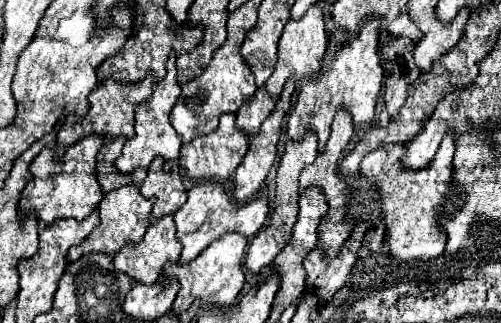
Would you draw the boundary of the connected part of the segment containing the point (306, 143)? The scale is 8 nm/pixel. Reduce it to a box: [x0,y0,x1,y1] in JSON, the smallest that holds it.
[246,134,318,274]

